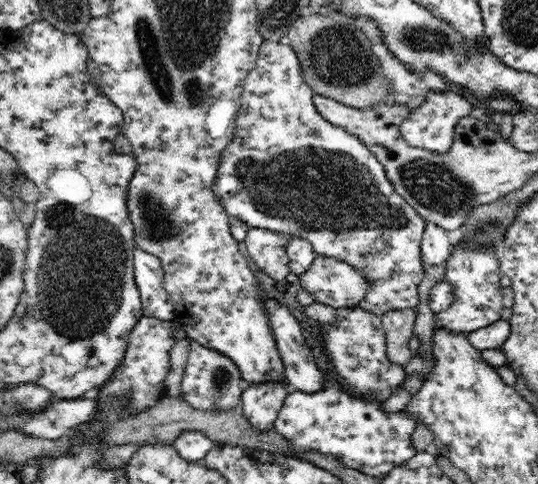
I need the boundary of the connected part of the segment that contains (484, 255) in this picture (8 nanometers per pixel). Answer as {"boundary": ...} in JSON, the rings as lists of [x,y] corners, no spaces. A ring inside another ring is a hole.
{"boundary":[[[465,244],[452,248],[452,253],[445,263],[444,281],[452,286],[455,299],[449,308],[435,315],[435,329],[445,327],[447,331],[467,336],[501,319],[504,291],[501,284],[503,274],[500,272],[499,253],[500,251],[493,247],[477,247],[473,250],[473,247]]]}

